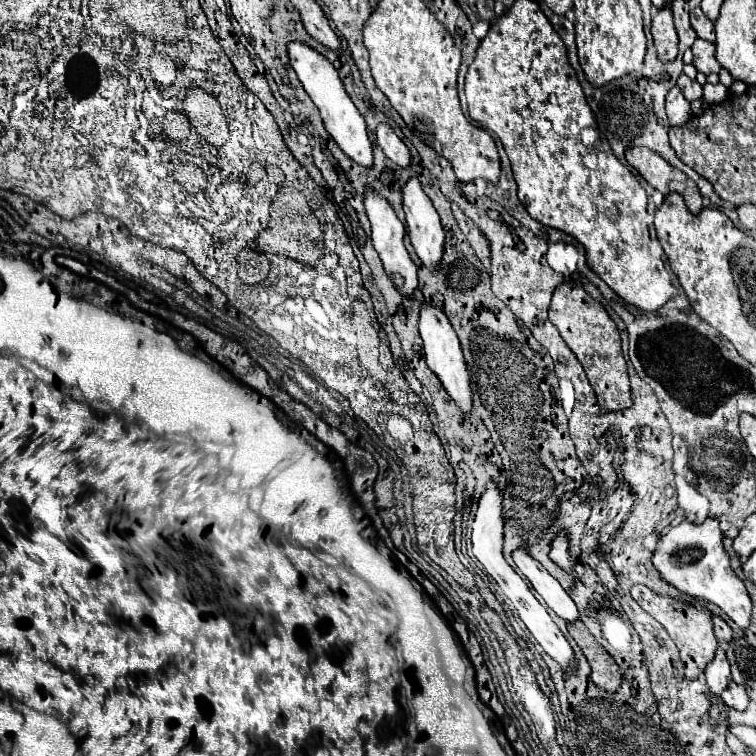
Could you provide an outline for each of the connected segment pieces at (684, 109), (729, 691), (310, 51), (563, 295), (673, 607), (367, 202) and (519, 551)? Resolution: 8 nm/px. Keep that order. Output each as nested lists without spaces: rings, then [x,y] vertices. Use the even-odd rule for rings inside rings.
[[[674,86],[668,92],[668,96],[666,96],[666,114],[668,114],[670,126],[682,126],[692,116],[690,102],[682,96],[682,92],[680,92],[678,86]]]
[[[734,682],[722,692],[722,700],[726,702],[728,708],[734,708],[734,710],[740,710],[740,712],[744,712],[748,708],[748,702],[750,702],[744,686],[738,686]]]
[[[298,40],[288,42],[288,56],[290,56],[290,66],[298,74],[298,80],[302,82],[302,86],[308,92],[308,96],[312,98],[312,102],[318,106],[324,126],[330,132],[330,136],[334,138],[334,142],[354,162],[358,162],[362,166],[372,166],[372,144],[368,140],[366,122],[364,122],[362,114],[358,112],[358,108],[354,106],[354,102],[350,100],[348,92],[344,90],[342,78],[340,78],[338,70],[332,66],[332,62],[328,58],[324,58],[320,52],[316,52],[314,48],[310,48]]]
[[[568,280],[560,284],[552,294],[550,304],[550,320],[558,328],[564,342],[570,346],[570,350],[576,354],[576,358],[582,362],[588,380],[596,392],[596,398],[602,406],[602,410],[622,410],[628,408],[630,402],[630,382],[626,372],[626,362],[620,350],[620,332],[606,312],[606,308],[596,302],[580,282]]]
[[[634,586],[632,588],[632,598],[652,616],[656,618],[666,632],[670,634],[670,638],[674,640],[674,644],[678,646],[680,652],[680,660],[684,664],[684,676],[688,680],[696,680],[700,674],[704,674],[704,668],[708,666],[708,662],[714,658],[716,650],[718,650],[718,642],[716,636],[712,632],[712,616],[704,610],[698,610],[694,606],[684,606],[682,602],[668,598],[668,596],[660,596],[656,592],[652,592],[646,586]]]
[[[370,186],[366,188],[366,194],[364,194],[364,208],[366,208],[368,220],[372,224],[372,244],[374,244],[376,252],[378,252],[382,264],[384,264],[386,274],[402,290],[402,294],[412,294],[412,290],[418,286],[418,278],[416,278],[418,268],[414,266],[408,250],[404,248],[404,234],[406,234],[404,224],[398,220],[390,202]]]
[[[520,546],[512,552],[512,560],[516,562],[518,570],[528,578],[532,588],[544,598],[544,602],[566,622],[574,622],[580,618],[578,608],[574,600],[568,596],[568,592],[560,586],[560,582],[538,562],[530,556],[528,548]]]

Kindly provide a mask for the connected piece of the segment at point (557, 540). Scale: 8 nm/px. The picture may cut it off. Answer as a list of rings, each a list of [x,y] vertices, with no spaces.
[[[558,530],[558,534],[552,538],[552,542],[550,542],[550,560],[556,564],[556,566],[560,566],[564,572],[568,572],[570,576],[574,576],[576,578],[576,564],[574,564],[574,560],[572,560],[572,556],[570,556],[570,546],[568,546],[568,534],[566,534],[566,530]]]

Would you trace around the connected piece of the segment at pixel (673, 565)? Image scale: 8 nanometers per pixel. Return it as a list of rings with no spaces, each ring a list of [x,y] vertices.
[[[706,518],[700,526],[694,522],[680,522],[676,526],[670,526],[666,534],[662,534],[656,542],[656,548],[652,552],[652,566],[660,574],[664,582],[678,588],[680,592],[702,598],[706,602],[716,604],[726,612],[740,628],[748,628],[750,624],[750,612],[752,602],[746,592],[744,582],[734,574],[728,562],[728,554],[722,546],[722,532],[720,522],[716,518]]]

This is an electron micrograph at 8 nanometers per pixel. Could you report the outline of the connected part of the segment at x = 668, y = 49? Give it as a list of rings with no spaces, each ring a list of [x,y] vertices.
[[[664,6],[652,16],[652,36],[658,58],[662,62],[672,62],[678,56],[678,34],[670,6]]]

